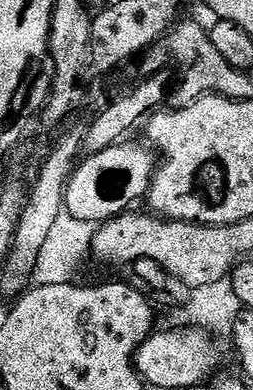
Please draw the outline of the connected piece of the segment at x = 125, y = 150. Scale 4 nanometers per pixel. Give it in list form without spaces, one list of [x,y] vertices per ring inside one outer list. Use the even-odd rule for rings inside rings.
[[[123,140],[115,146],[104,148],[104,152],[96,152],[83,157],[77,163],[74,174],[67,184],[65,211],[79,220],[88,220],[97,224],[110,222],[120,214],[125,214],[131,209],[133,202],[138,202],[150,193],[150,185],[154,179],[156,169],[156,154],[149,145],[141,146],[138,142]]]

